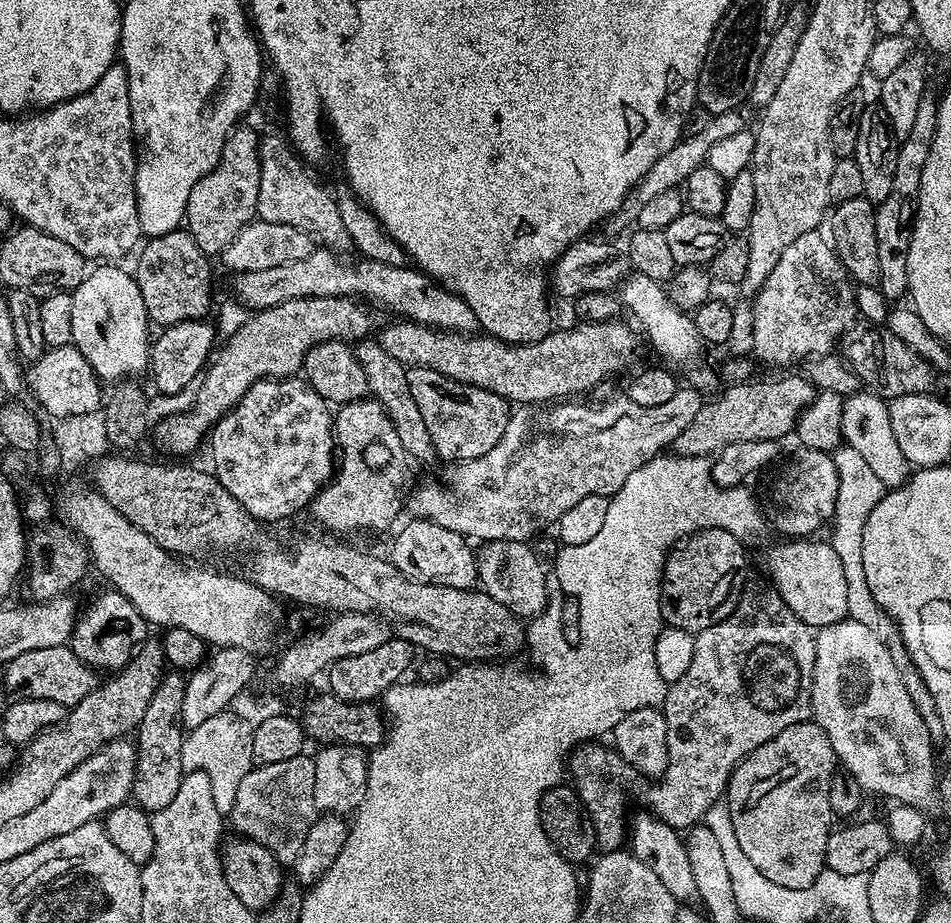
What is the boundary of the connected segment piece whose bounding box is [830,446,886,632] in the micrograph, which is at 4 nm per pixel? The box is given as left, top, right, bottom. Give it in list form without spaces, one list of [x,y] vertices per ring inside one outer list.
[[[841,446],[836,449],[834,459],[838,470],[838,498],[830,521],[830,543],[834,554],[838,554],[842,562],[843,577],[846,578],[848,616],[854,622],[862,622],[862,626],[870,626],[870,630],[880,632],[884,628],[883,624],[886,624],[886,617],[878,602],[874,602],[874,594],[870,594],[866,586],[866,570],[862,566],[862,530],[866,530],[866,518],[870,518],[870,510],[878,506],[886,489],[870,470],[869,463],[858,454],[858,450]]]

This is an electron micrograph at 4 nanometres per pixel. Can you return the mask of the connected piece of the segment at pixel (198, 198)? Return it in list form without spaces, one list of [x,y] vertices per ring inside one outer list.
[[[244,127],[233,128],[218,158],[218,166],[194,182],[194,190],[190,190],[190,198],[186,202],[186,231],[209,258],[219,257],[226,246],[238,238],[238,230],[257,219],[261,137],[256,136],[254,129]]]

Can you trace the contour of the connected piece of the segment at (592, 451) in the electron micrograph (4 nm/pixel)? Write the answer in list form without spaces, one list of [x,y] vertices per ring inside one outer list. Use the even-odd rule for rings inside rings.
[[[686,386],[678,390],[674,394],[674,398],[670,398],[670,402],[666,402],[666,406],[643,408],[642,406],[634,406],[634,402],[630,402],[627,398],[608,400],[605,404],[598,405],[597,408],[591,408],[588,404],[576,403],[580,402],[560,402],[555,406],[549,407],[547,409],[549,412],[537,422],[536,432],[532,429],[532,416],[528,413],[531,411],[513,411],[508,417],[506,434],[502,434],[502,439],[498,442],[498,446],[494,446],[494,450],[490,450],[490,454],[482,454],[482,458],[459,461],[455,465],[456,473],[453,474],[452,481],[449,484],[424,484],[421,488],[414,489],[413,492],[411,489],[410,495],[406,500],[407,511],[409,508],[412,511],[411,515],[417,520],[429,520],[438,526],[446,526],[446,530],[461,532],[465,538],[477,536],[480,542],[490,540],[531,541],[531,536],[535,532],[542,531],[547,524],[548,527],[555,525],[556,520],[562,518],[562,514],[566,514],[566,510],[570,510],[570,506],[575,506],[577,502],[582,502],[582,498],[590,498],[591,496],[612,497],[618,490],[622,490],[622,482],[626,482],[626,478],[630,478],[630,474],[634,474],[634,470],[638,470],[638,466],[650,462],[655,456],[659,456],[665,450],[671,449],[672,443],[678,438],[678,434],[682,434],[682,430],[686,430],[686,426],[690,426],[690,422],[694,422],[694,414],[698,414],[702,396],[695,389]]]

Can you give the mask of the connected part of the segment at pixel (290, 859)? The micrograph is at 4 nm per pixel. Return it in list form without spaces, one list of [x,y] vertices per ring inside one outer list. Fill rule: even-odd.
[[[301,754],[286,758],[286,762],[256,764],[249,770],[242,782],[236,784],[230,824],[236,827],[235,831],[239,835],[266,846],[266,850],[274,854],[281,866],[292,866],[317,815],[314,802],[314,759],[311,755]]]

